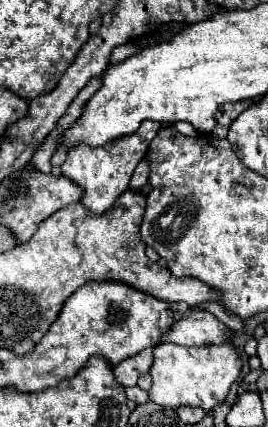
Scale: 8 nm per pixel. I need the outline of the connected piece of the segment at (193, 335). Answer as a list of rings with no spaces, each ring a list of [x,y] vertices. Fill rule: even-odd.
[[[209,311],[187,313],[185,319],[173,325],[173,333],[165,337],[165,341],[175,341],[185,347],[223,345],[223,343],[231,343],[233,339],[235,339],[235,333]]]

